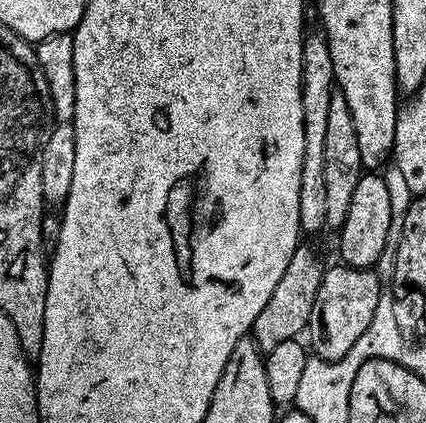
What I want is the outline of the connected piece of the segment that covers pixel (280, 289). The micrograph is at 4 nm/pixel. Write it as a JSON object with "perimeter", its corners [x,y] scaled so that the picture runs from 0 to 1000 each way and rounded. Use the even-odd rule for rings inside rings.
{"perimeter":[[[695,584],[681,610],[681,629],[671,629],[662,657],[653,657],[643,695],[634,695],[634,714],[624,714],[624,723],[615,723],[615,742],[596,752],[587,794],[610,820],[613,835],[624,837],[643,827],[643,818],[653,818],[660,809],[697,801],[723,773],[765,624],[751,617],[751,605],[737,589],[714,584]]]}

